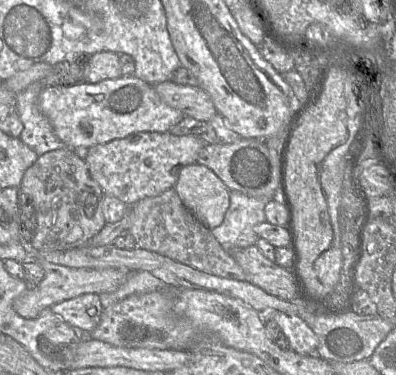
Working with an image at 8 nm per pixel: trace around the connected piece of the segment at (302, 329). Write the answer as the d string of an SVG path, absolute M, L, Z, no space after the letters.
M278 310L268 311L262 317L264 321L272 320L279 325L292 351L302 356L316 355L318 338L300 317Z

